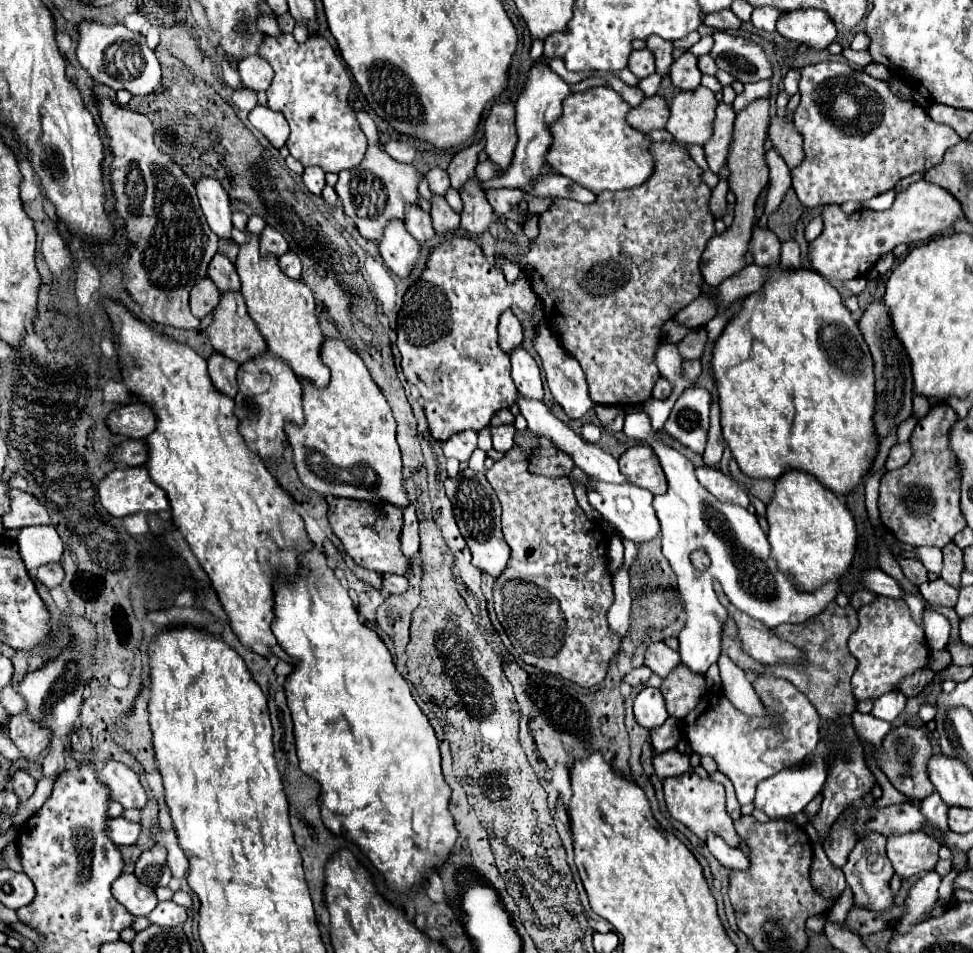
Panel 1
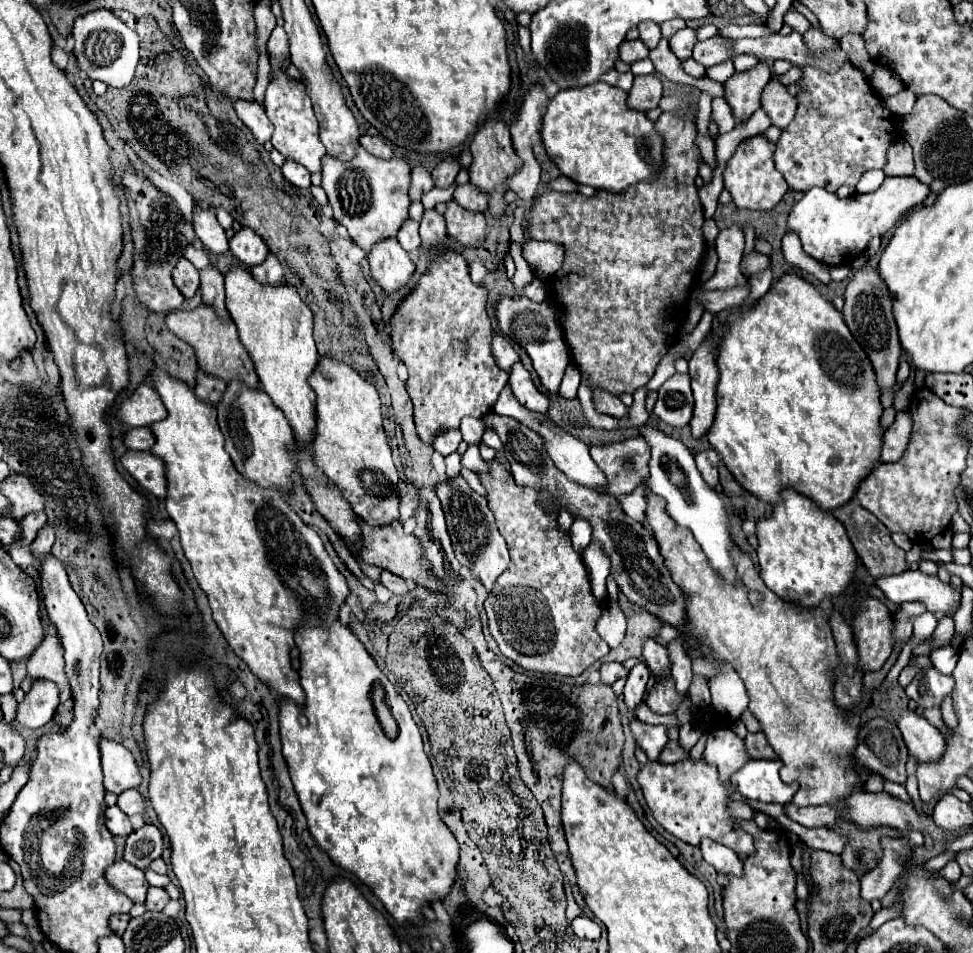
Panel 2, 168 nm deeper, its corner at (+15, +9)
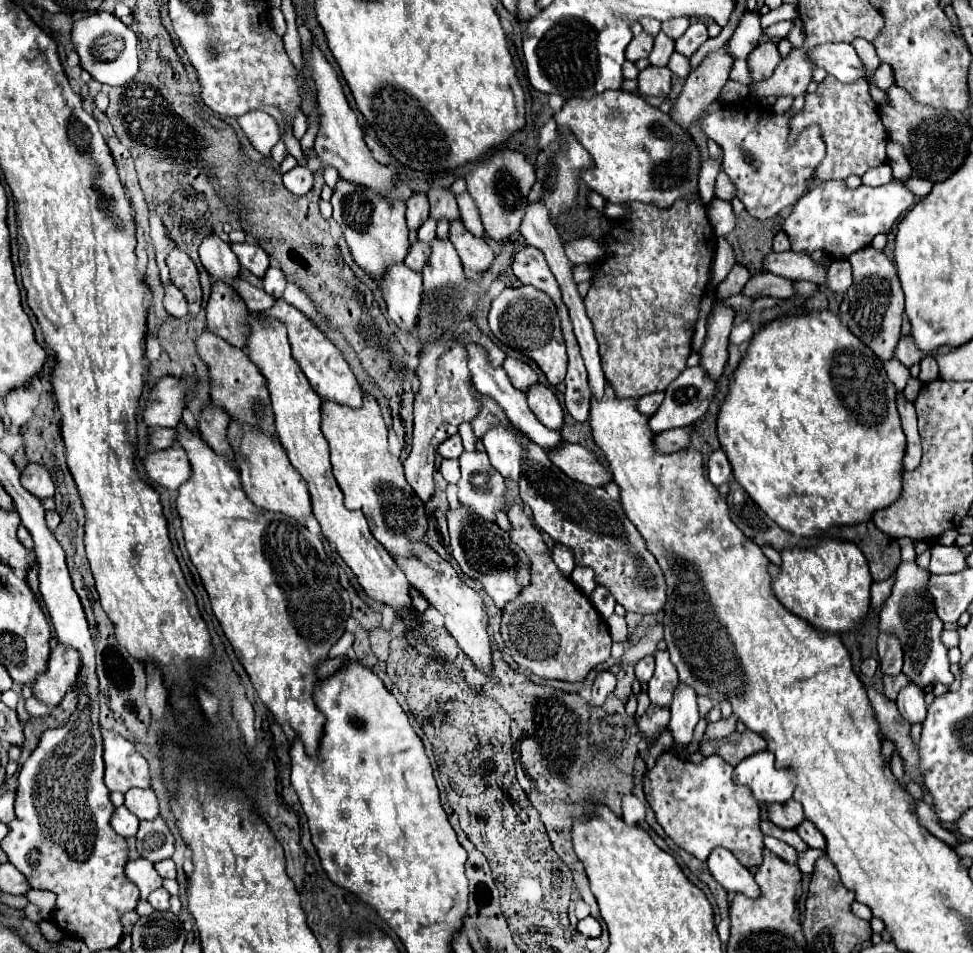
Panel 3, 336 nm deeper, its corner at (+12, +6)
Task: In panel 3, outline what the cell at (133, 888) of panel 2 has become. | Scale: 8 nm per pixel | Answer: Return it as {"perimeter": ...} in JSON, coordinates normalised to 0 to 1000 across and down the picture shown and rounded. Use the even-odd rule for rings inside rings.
{"perimeter":[[[138,901],[129,908],[129,918],[134,924],[138,924],[144,933],[144,941],[146,943],[152,943],[152,939],[166,931],[166,920],[160,916],[158,912],[158,906],[152,903],[152,901]]]}

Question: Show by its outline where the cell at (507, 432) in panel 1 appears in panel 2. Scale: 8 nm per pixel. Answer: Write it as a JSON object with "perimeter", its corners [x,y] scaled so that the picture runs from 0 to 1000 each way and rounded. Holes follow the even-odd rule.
{"perimeter":[[[484,466],[478,476],[474,478],[474,487],[486,495],[490,493],[501,493],[501,487],[496,485],[496,481],[492,478],[492,466]]]}

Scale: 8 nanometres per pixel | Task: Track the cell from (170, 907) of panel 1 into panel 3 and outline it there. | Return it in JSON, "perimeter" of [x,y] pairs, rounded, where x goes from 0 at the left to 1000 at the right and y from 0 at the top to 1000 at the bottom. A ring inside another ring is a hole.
{"perimeter":[[[164,931],[164,933],[160,933],[160,935],[156,935],[156,937],[154,937],[152,948],[154,948],[160,956],[169,956],[169,954],[173,954],[173,952],[175,952],[173,943],[175,943],[173,935],[171,935],[169,931]]]}

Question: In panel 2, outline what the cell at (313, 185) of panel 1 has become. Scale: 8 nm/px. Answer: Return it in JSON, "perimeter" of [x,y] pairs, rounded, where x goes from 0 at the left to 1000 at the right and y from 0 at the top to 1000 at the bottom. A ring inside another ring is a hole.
{"perimeter":[[[293,168],[293,172],[289,174],[289,180],[291,180],[293,189],[297,189],[305,197],[318,197],[320,195],[320,189],[318,189],[320,180],[301,168]]]}

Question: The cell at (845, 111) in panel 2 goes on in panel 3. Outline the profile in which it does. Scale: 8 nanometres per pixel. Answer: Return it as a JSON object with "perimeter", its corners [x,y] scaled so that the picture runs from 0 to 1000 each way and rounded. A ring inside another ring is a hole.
{"perimeter":[[[851,79],[839,93],[839,98],[828,100],[826,116],[814,125],[814,137],[839,129],[845,135],[845,146],[849,150],[849,167],[839,177],[839,186],[845,190],[869,188],[872,184],[886,186],[894,175],[911,171],[911,150],[913,142],[904,127],[900,108],[894,102],[894,89],[890,83],[878,87],[863,87]]]}

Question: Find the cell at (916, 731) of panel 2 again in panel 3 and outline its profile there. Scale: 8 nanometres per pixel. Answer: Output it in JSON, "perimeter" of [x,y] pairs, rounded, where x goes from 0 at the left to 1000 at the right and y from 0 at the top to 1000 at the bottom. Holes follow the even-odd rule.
{"perimeter":[[[933,715],[933,719],[925,725],[921,738],[923,738],[925,748],[927,748],[935,759],[946,759],[946,757],[952,754],[950,723],[948,723],[948,721],[941,721],[941,717]]]}

